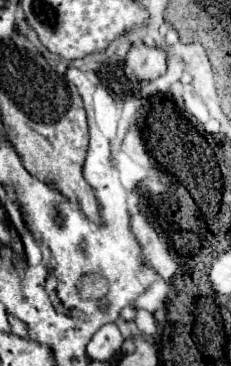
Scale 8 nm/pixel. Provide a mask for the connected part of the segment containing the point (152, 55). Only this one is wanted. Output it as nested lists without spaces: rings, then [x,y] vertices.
[[[134,46],[128,50],[124,74],[132,84],[156,80],[166,72],[166,54],[154,46]]]

